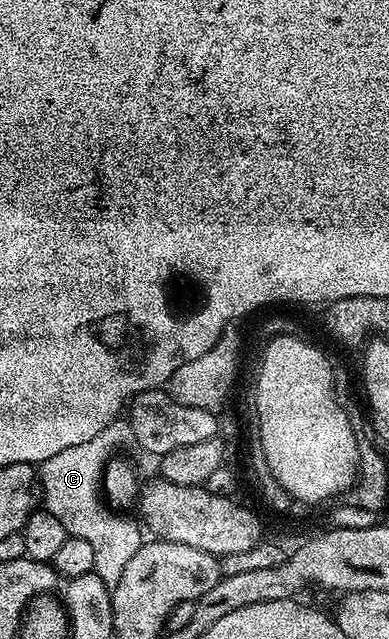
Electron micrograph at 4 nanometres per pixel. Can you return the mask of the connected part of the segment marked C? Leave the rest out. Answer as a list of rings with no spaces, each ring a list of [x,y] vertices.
[[[127,421],[111,422],[94,440],[86,444],[74,444],[74,448],[62,448],[50,460],[39,463],[38,490],[42,495],[43,509],[49,510],[66,528],[69,536],[88,541],[94,548],[94,572],[109,584],[115,584],[122,576],[126,564],[142,544],[142,526],[135,517],[123,518],[123,513],[113,512],[102,497],[104,470],[113,461],[120,445],[136,446],[136,438]]]

